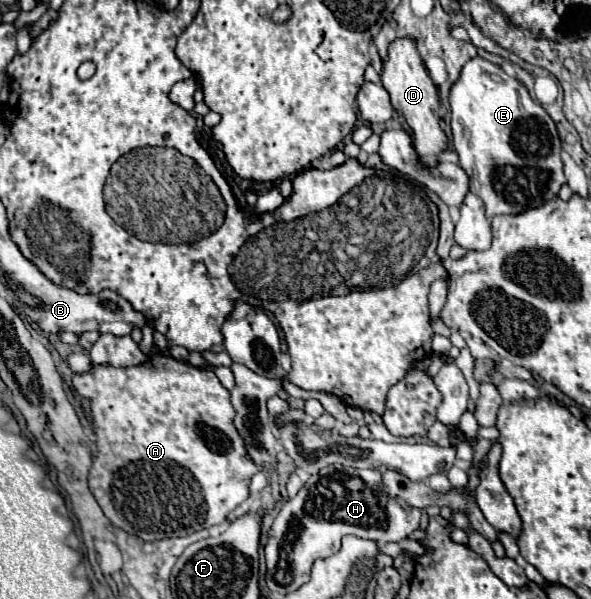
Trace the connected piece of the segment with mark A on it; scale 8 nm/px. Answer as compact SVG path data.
M151 353L145 363L133 365L133 367L117 369L117 367L111 367L111 365L93 365L87 373L73 375L73 387L77 389L77 393L81 397L87 397L91 401L93 431L97 435L97 439L95 439L97 455L93 457L93 467L89 471L89 489L91 489L93 497L97 499L97 503L101 505L103 513L109 517L109 521L115 527L127 531L129 535L137 535L143 541L159 541L159 539L169 539L169 537L183 537L183 535L189 535L191 531L199 531L203 527L207 529L207 527L223 523L227 519L227 515L239 503L243 503L249 497L249 481L259 471L259 465L255 465L255 461L249 457L245 441L239 435L239 431L235 429L235 425L233 425L235 409L231 405L231 395L221 385L221 381L217 379L217 375L213 371L191 367L191 365L171 357L171 355Z

